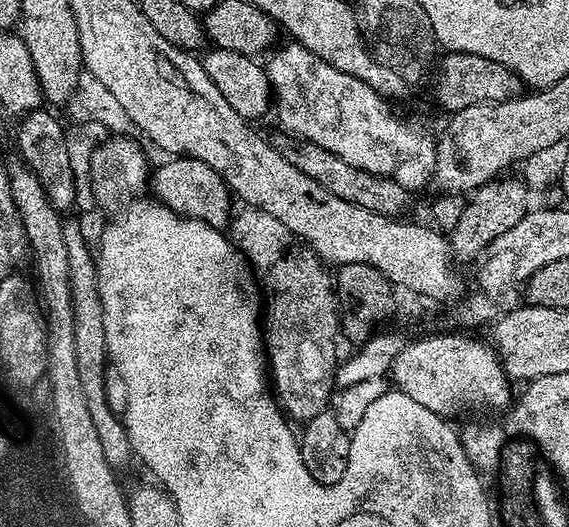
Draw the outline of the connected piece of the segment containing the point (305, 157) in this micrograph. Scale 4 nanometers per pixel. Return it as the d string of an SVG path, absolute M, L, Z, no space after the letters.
M277 134L277 137L272 137L271 143L279 150L279 154L283 154L283 158L287 158L287 162L291 162L291 166L303 170L307 178L319 182L323 190L331 190L331 194L335 194L335 198L343 198L343 202L351 202L355 206L363 206L363 210L394 218L400 217L404 213L401 211L409 204L410 189L399 186L399 182L386 176L376 176L367 170L356 168L343 157L323 150L318 144L310 144L308 140L299 140L288 134Z

